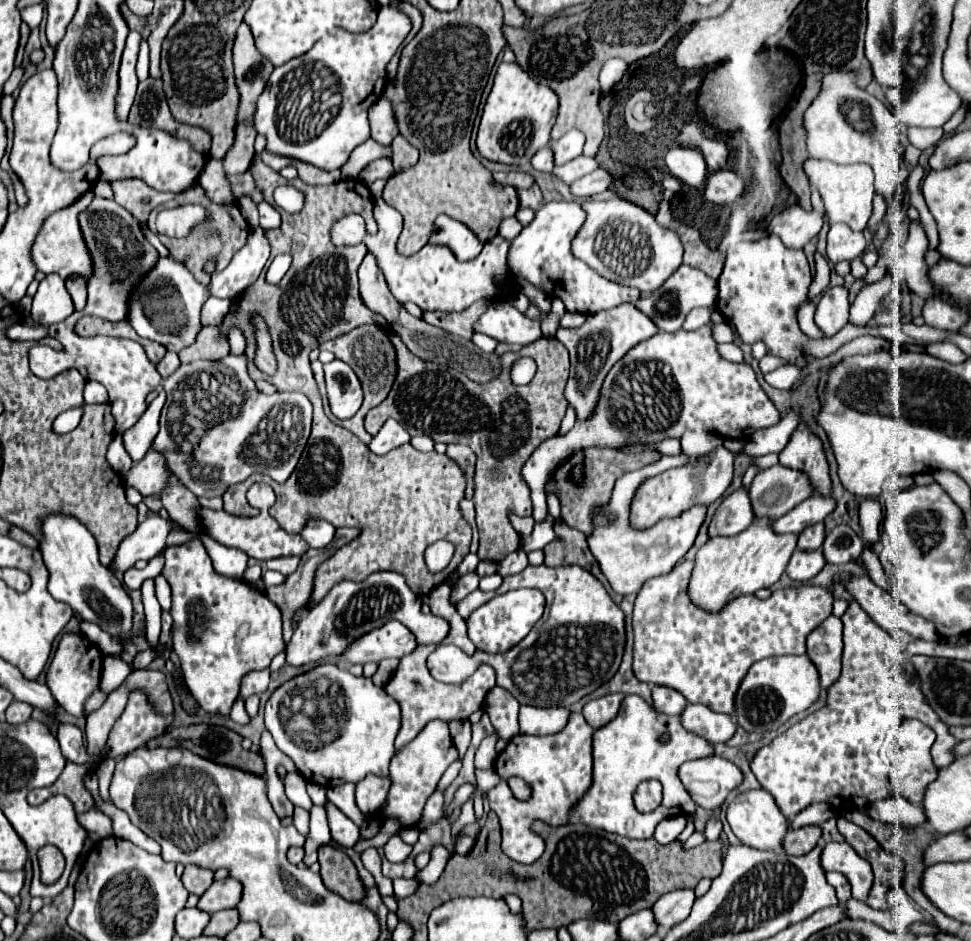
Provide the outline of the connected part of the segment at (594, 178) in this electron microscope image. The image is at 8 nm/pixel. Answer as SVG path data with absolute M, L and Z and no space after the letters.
M596 168L594 172L572 182L570 188L576 198L592 198L596 194L606 192L610 188L610 184L612 184L612 174L606 172L604 168Z

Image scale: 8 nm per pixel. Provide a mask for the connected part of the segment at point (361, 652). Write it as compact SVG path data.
M390 620L382 628L370 630L348 644L348 648L336 656L336 660L344 664L380 662L384 658L402 658L414 648L414 634L404 624L398 624L398 620Z

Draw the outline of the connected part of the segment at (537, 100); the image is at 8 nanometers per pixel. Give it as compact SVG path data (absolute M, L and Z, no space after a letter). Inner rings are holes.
M502 62L498 66L492 92L484 106L484 116L478 130L476 146L488 160L500 164L522 166L550 142L550 130L558 116L558 96L548 88L532 80L516 62Z

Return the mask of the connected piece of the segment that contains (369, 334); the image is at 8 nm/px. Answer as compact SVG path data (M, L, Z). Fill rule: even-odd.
M364 324L364 326L358 326L354 328L352 332L344 334L344 336L338 336L330 342L324 342L320 346L320 350L330 350L334 352L336 358L344 360L346 364L350 364L354 368L354 372L358 374L358 378L362 380L362 388L364 388L364 404L362 408L356 412L354 418L348 418L348 420L340 420L338 424L346 430L350 430L352 434L356 434L364 444L370 444L372 436L364 430L364 416L370 408L378 406L386 396L388 392L392 390L392 384L394 384L394 378L396 378L396 372L398 372L398 364L396 364L396 350L390 342L390 334L380 326L380 324Z

